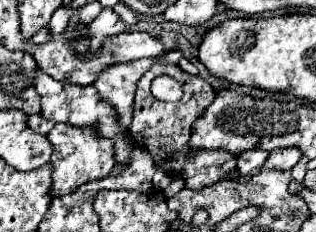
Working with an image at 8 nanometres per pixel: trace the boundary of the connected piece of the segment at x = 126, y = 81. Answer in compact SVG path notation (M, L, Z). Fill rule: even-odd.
M179 49L163 53L163 57L151 57L151 59L139 59L131 63L119 63L119 65L109 65L103 69L95 81L95 89L99 91L101 99L109 105L113 105L117 113L119 125L129 125L131 115L133 115L133 97L139 79L143 77L145 71L149 71L157 63L171 63L175 65L183 53Z

